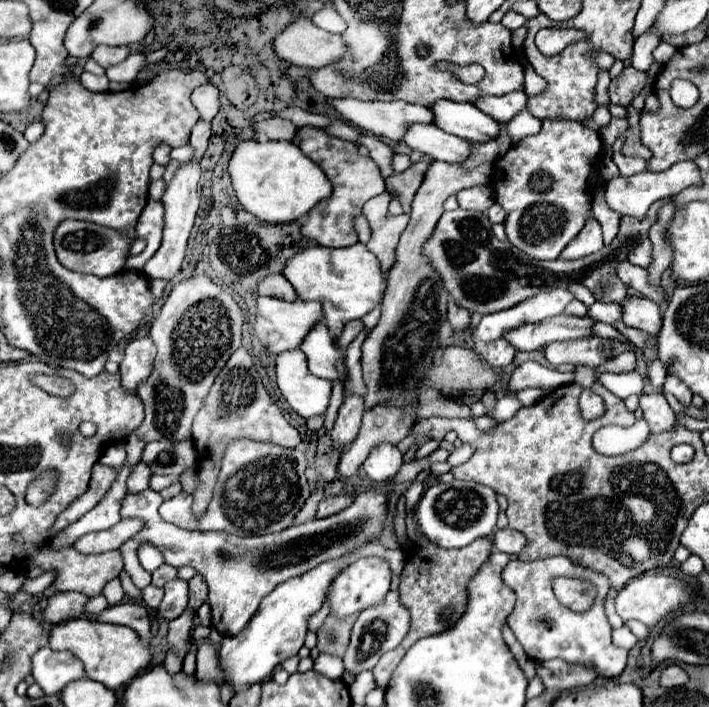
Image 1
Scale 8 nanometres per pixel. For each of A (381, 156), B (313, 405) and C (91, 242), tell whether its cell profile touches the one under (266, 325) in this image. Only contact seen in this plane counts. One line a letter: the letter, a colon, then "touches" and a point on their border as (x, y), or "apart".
A: apart
B: touches (286, 350)
C: apart

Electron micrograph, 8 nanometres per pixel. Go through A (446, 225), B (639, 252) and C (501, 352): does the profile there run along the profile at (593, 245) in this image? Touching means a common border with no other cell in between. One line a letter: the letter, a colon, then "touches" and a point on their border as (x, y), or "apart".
A: touches (582, 257)
B: apart
C: apart

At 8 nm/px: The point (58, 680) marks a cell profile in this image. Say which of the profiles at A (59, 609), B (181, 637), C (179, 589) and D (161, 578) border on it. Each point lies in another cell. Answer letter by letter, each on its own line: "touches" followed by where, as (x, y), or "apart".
A: apart
B: apart
C: apart
D: apart

